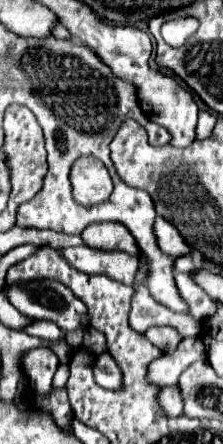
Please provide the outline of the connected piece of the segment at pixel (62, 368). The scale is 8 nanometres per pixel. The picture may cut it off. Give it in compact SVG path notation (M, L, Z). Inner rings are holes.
M60 364L53 377L52 385L56 388L64 388L69 378L69 365Z

